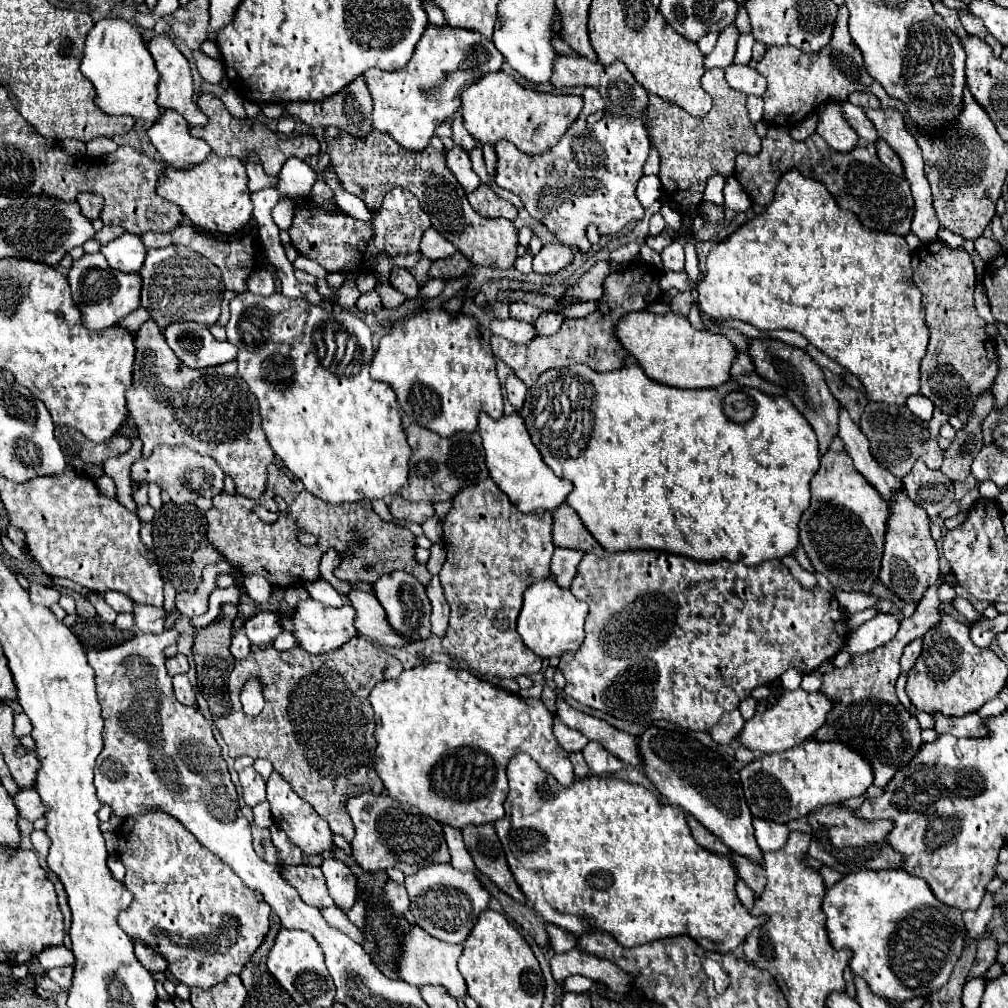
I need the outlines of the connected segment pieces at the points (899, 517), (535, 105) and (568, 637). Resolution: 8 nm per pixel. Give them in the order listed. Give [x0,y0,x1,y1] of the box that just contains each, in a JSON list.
[[880,492,938,602],[462,72,580,154],[518,580,588,658]]

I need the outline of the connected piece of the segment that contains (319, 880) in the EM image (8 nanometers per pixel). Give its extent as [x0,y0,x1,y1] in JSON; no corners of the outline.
[280,864,334,908]

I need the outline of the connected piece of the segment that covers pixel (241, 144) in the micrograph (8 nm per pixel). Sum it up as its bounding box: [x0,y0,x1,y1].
[190,94,320,174]

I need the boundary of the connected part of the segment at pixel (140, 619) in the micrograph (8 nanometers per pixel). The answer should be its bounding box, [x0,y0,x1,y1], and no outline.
[134,604,166,634]

